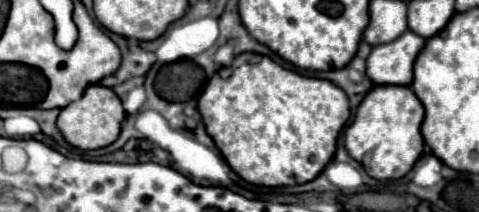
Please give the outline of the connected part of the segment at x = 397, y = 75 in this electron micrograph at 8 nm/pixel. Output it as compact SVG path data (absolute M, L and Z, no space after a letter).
M406 31L398 39L372 47L366 59L366 75L374 85L409 86L413 80L414 59L424 47L424 39Z

